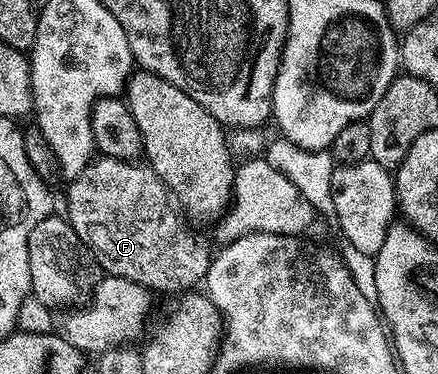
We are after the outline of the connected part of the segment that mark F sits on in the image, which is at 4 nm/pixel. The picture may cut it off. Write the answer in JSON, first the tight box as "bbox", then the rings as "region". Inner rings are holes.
{"bbox":[64,156,212,292],"region":[[[98,156],[67,186],[64,217],[109,277],[132,280],[151,291],[177,292],[189,291],[205,279],[212,249],[190,230],[191,223],[176,209],[170,191],[149,165]]]}

